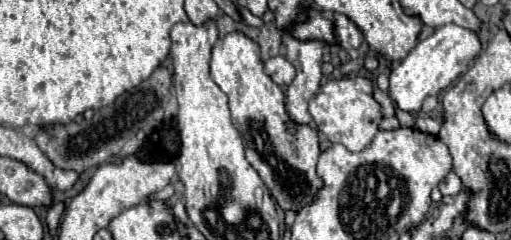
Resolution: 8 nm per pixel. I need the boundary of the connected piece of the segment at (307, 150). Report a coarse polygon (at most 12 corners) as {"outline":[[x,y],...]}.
{"outline":[[242,32],[212,48],[232,124],[280,208],[322,180],[318,132],[286,134],[284,94]]}

